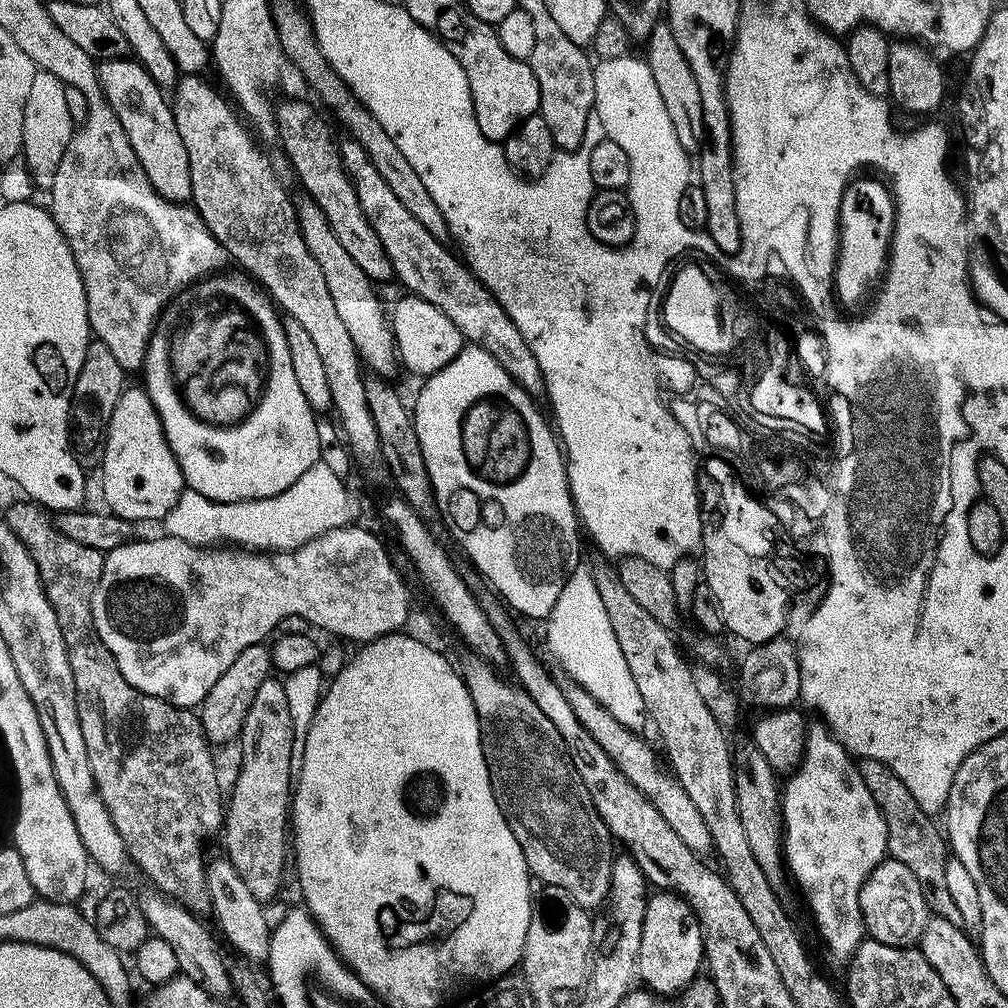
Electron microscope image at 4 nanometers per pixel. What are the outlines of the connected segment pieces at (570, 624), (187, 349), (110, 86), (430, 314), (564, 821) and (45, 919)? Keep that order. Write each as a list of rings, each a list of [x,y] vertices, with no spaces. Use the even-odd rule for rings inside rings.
[[[577,566],[572,571],[566,586],[562,586],[562,594],[558,594],[558,602],[554,602],[554,610],[546,617],[547,624],[548,648],[564,667],[563,675],[584,687],[622,726],[639,733],[640,727],[646,724],[642,694],[638,694],[630,666],[626,666],[626,658],[622,658],[610,617],[602,606],[602,598],[598,598],[598,586],[587,567]]]
[[[220,274],[218,286],[210,286],[210,281],[205,278],[195,287],[200,294],[202,292],[220,294],[220,290],[224,290],[240,298],[250,308],[254,308],[256,314],[254,320],[258,322],[256,328],[250,328],[250,334],[254,338],[254,334],[258,332],[260,342],[264,342],[262,346],[250,348],[248,344],[224,342],[220,340],[220,332],[214,336],[214,324],[194,326],[194,320],[188,320],[194,318],[192,312],[194,302],[184,294],[173,299],[172,303],[160,313],[160,319],[152,329],[142,369],[143,387],[148,393],[150,402],[154,402],[170,450],[184,475],[185,485],[191,491],[217,500],[220,504],[277,496],[282,490],[294,486],[294,482],[298,482],[298,478],[302,478],[302,474],[306,474],[306,470],[314,467],[320,459],[316,429],[318,416],[306,402],[302,386],[298,386],[285,321],[278,315],[273,301],[263,291],[259,287],[250,290],[253,281],[247,275],[239,275]],[[168,376],[176,380],[180,378],[180,382],[172,382],[176,384],[174,386],[176,390],[172,390]]]
[[[104,58],[98,67],[102,90],[118,114],[118,122],[122,122],[126,138],[130,138],[130,146],[134,146],[134,154],[138,154],[138,162],[142,162],[142,170],[146,170],[146,178],[150,178],[154,190],[168,200],[191,201],[190,158],[186,158],[186,146],[182,146],[182,134],[178,134],[169,97],[168,100],[164,97],[165,89],[150,78],[135,58]]]
[[[411,294],[404,297],[390,308],[390,321],[395,340],[395,354],[401,365],[408,367],[419,378],[434,375],[442,366],[446,366],[466,346],[464,335],[438,310],[438,306],[430,306],[422,298]]]
[[[468,654],[464,660],[464,668],[462,667],[462,675],[464,677],[464,685],[470,694],[470,698],[474,702],[474,710],[478,714],[478,722],[480,723],[480,745],[484,751],[484,761],[488,767],[490,774],[490,782],[494,790],[494,798],[498,802],[498,806],[502,810],[502,814],[506,818],[506,822],[510,826],[510,830],[514,834],[514,838],[518,842],[518,846],[522,846],[522,854],[528,863],[529,873],[533,877],[536,876],[548,888],[557,888],[566,894],[570,894],[570,898],[585,910],[593,910],[600,903],[602,905],[609,899],[611,890],[611,864],[614,857],[614,841],[608,835],[608,827],[602,822],[602,818],[598,814],[598,810],[594,810],[594,802],[590,802],[590,794],[586,794],[586,786],[582,786],[582,778],[578,778],[578,770],[574,770],[574,762],[570,762],[570,754],[566,750],[566,746],[559,736],[558,730],[554,730],[554,722],[550,722],[550,718],[546,718],[546,714],[542,714],[542,710],[538,710],[538,706],[534,706],[534,702],[523,688],[515,683],[503,680],[502,677],[496,676],[497,669],[480,659],[475,654]]]
[[[33,899],[31,904],[22,906],[22,910],[14,910],[6,917],[8,924],[8,940],[18,940],[22,944],[37,944],[43,948],[53,948],[59,952],[70,954],[104,987],[108,999],[116,1002],[124,1000],[132,992],[132,984],[128,981],[128,972],[124,969],[125,957],[115,952],[98,934],[95,923],[88,920],[76,909],[72,902],[58,900]]]

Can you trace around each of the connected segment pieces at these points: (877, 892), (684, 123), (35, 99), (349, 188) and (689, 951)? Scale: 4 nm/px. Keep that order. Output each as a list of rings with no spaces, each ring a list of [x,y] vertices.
[[[885,858],[866,878],[860,890],[860,913],[865,933],[886,946],[911,948],[917,943],[930,918],[930,909],[923,884],[910,874],[902,862]]]
[[[667,22],[656,24],[647,38],[646,47],[646,59],[650,74],[654,74],[654,86],[658,86],[658,94],[662,94],[666,114],[670,114],[670,122],[674,122],[674,131],[678,133],[678,142],[682,142],[682,146],[690,154],[699,153],[706,143],[702,122],[702,97],[698,91],[698,81],[694,78],[694,70],[690,70],[686,54],[682,54],[678,41],[674,39],[674,30],[670,30]]]
[[[38,70],[34,74],[30,96],[26,101],[23,155],[35,187],[40,190],[51,189],[54,170],[58,170],[58,162],[62,162],[62,154],[66,154],[66,146],[74,131],[70,110],[66,106],[65,87],[54,74]]]
[[[286,100],[277,103],[274,122],[275,128],[278,128],[282,148],[300,178],[304,192],[315,200],[323,211],[346,252],[352,256],[354,262],[362,268],[371,281],[377,283],[391,281],[395,272],[389,256],[386,255],[377,232],[370,226],[358,202],[357,192],[342,165],[339,147],[335,140],[333,142],[323,120],[308,103],[302,100]]]
[[[660,890],[647,897],[645,921],[642,922],[641,950],[637,958],[639,979],[653,994],[671,998],[684,991],[701,975],[704,958],[704,939],[691,906],[675,892]]]

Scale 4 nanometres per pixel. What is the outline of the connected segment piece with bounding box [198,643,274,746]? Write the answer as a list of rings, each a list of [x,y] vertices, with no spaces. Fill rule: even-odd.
[[[267,643],[246,646],[246,650],[242,650],[242,654],[234,658],[230,670],[226,670],[226,674],[222,674],[222,678],[218,678],[214,686],[210,686],[210,694],[206,694],[206,698],[198,706],[200,724],[204,727],[205,737],[210,745],[228,744],[231,740],[233,743],[239,737],[246,710],[250,710],[250,702],[254,698],[254,690],[258,690],[258,686],[269,679],[271,672],[268,671],[273,671],[273,668],[272,654]]]

